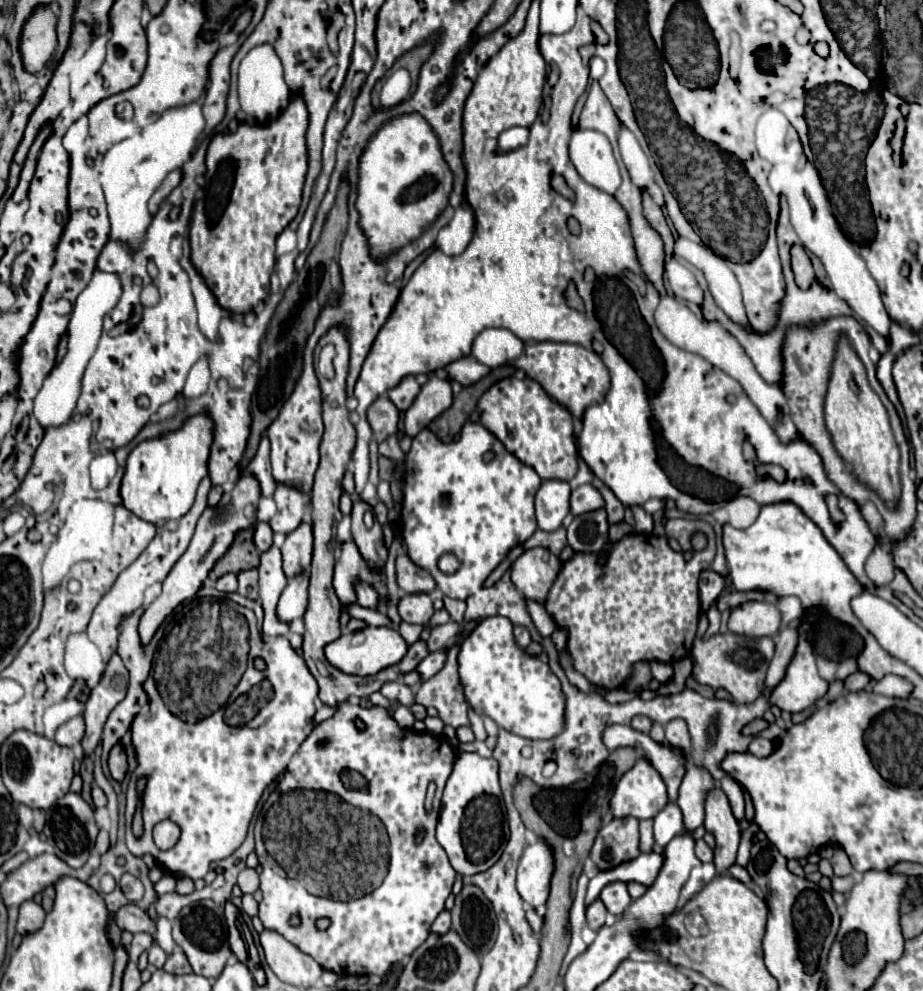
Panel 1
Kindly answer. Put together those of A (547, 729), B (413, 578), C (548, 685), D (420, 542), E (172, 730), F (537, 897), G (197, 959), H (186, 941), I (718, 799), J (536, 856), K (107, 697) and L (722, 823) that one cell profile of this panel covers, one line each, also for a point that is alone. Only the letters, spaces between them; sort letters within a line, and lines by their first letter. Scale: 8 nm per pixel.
A C
B
D
E
F J
G H
I L
K

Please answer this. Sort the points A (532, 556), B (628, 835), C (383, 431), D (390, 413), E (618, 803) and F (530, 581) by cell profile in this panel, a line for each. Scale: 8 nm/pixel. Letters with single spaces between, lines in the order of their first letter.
A F
B
C D
E

